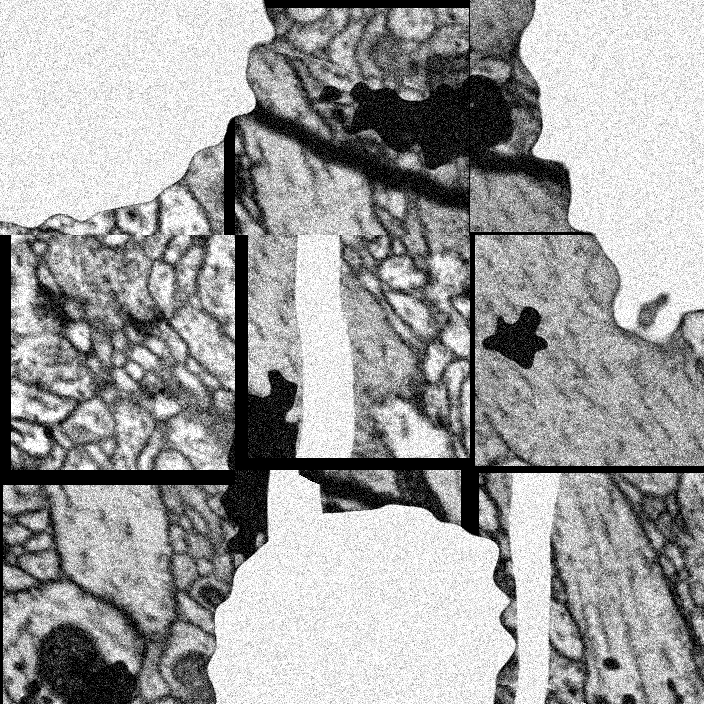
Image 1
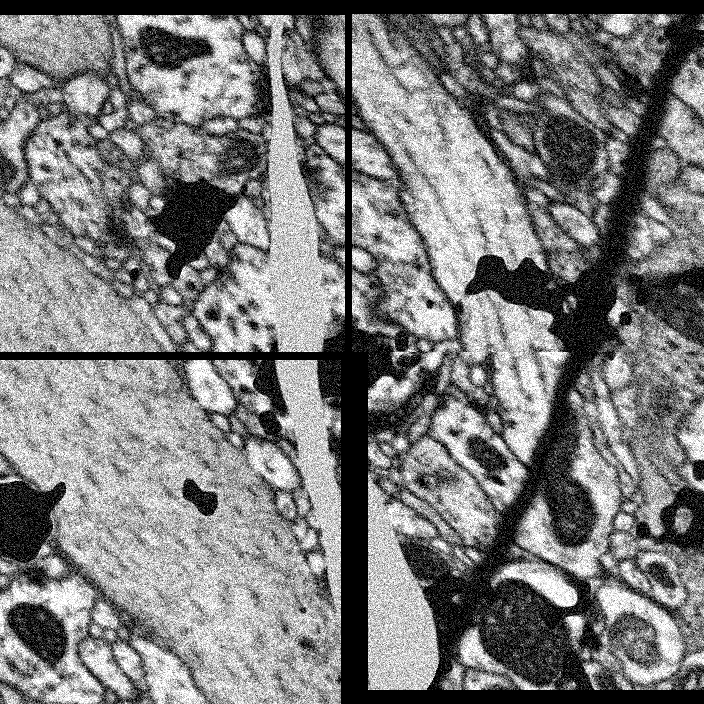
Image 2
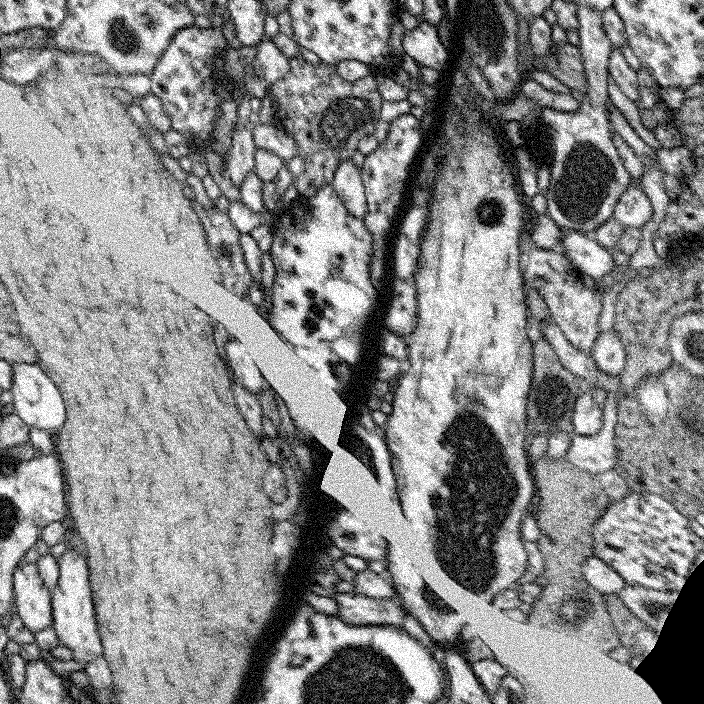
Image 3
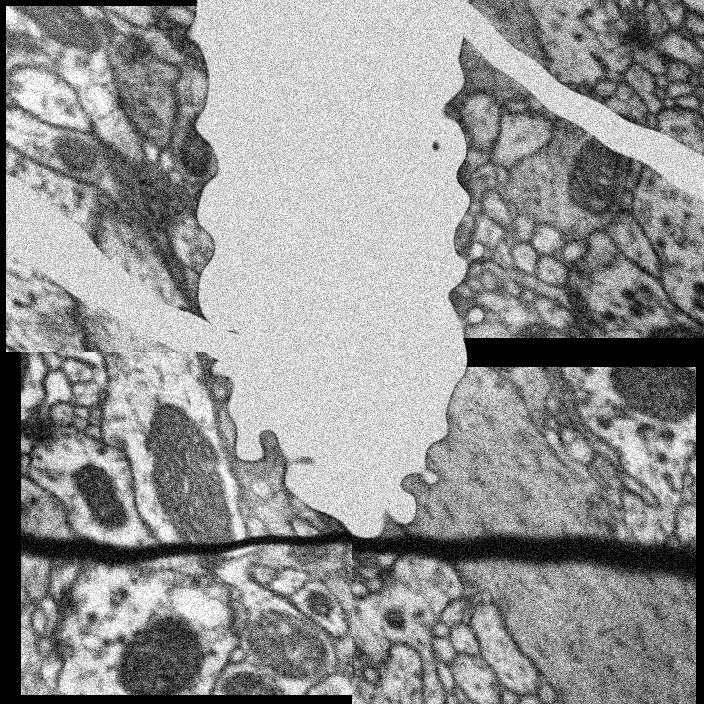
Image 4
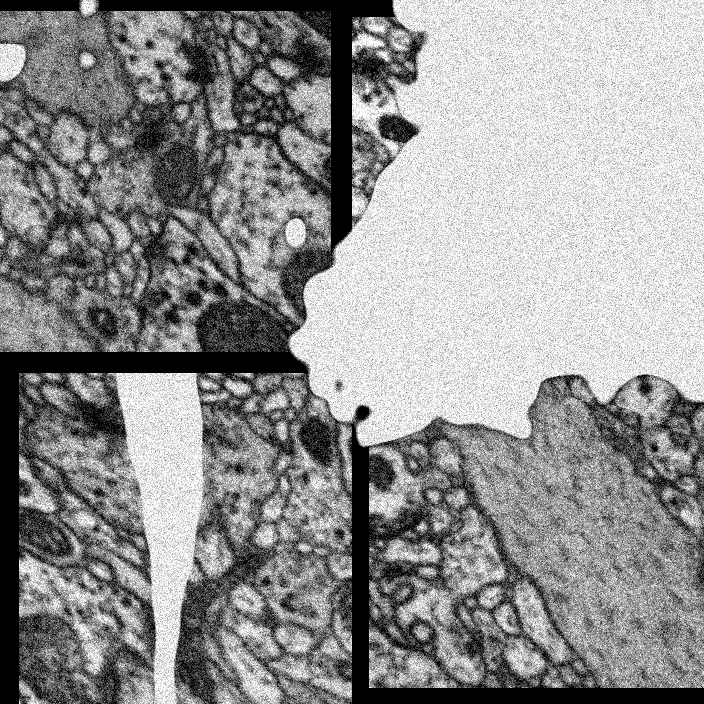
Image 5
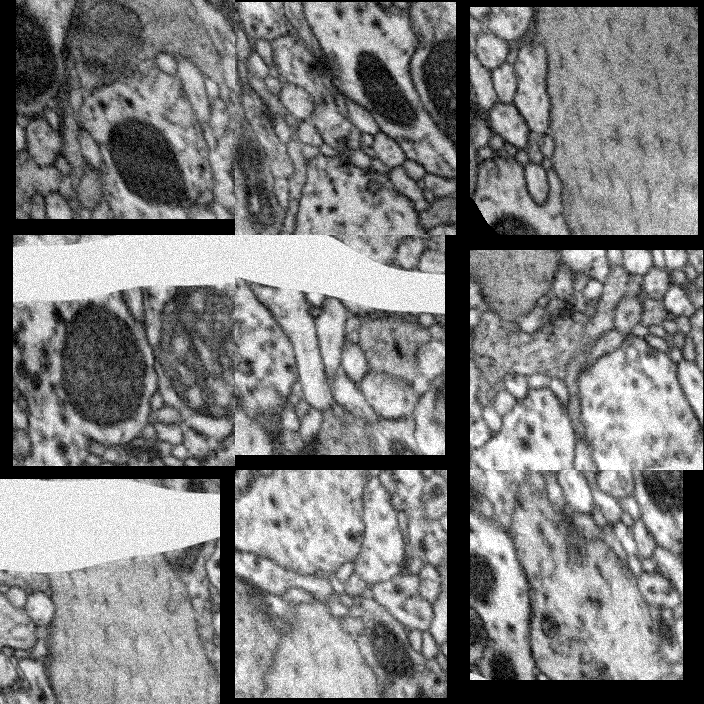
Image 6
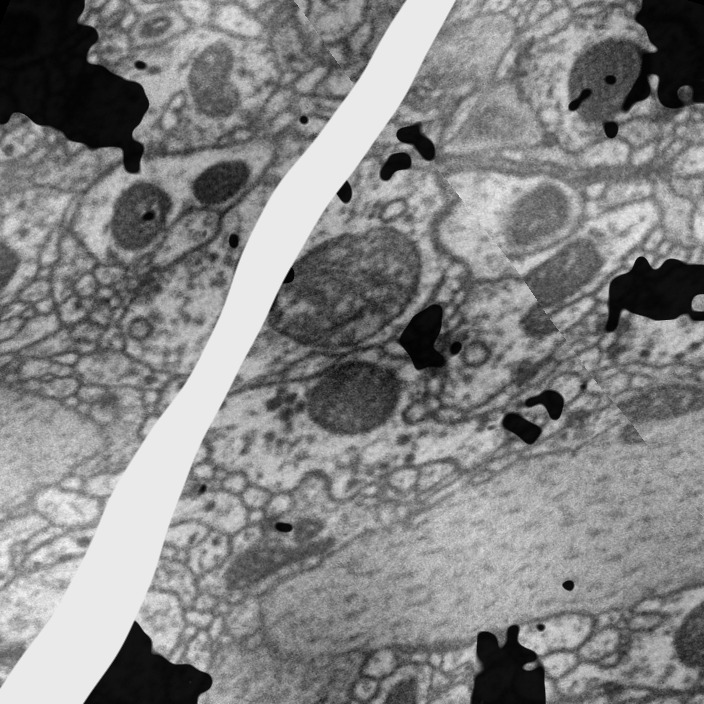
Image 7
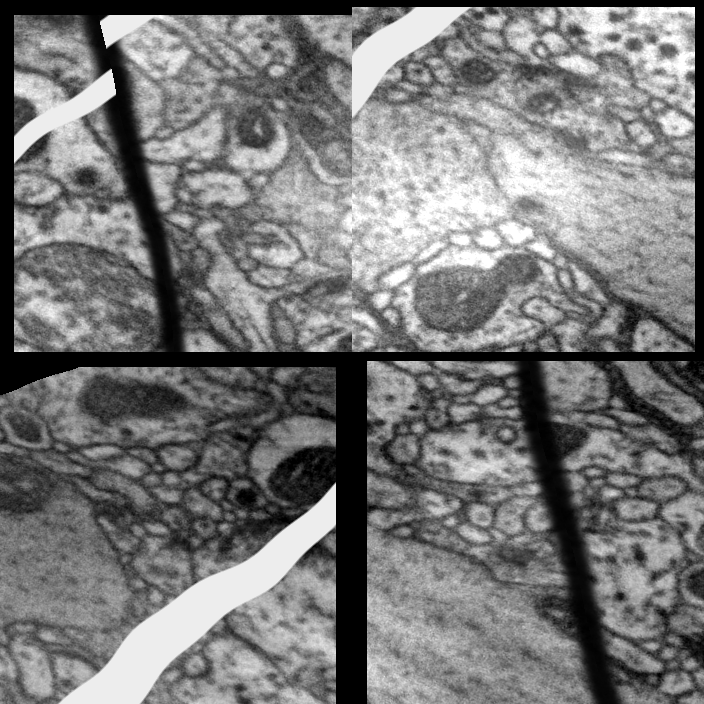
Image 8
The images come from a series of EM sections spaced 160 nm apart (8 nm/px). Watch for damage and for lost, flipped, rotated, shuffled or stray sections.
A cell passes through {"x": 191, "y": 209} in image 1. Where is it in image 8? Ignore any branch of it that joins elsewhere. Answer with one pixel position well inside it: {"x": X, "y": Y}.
{"x": 657, "y": 347}

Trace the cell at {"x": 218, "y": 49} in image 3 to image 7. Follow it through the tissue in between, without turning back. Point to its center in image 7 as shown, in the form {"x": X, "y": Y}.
{"x": 171, "y": 575}

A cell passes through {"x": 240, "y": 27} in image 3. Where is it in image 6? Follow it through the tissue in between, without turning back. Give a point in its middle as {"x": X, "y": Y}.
{"x": 440, "y": 499}

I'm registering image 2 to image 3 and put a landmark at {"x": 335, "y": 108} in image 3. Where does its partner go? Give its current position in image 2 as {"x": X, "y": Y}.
{"x": 213, "y": 165}

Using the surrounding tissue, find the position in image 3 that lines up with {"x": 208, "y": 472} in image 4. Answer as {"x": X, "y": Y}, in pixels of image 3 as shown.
{"x": 497, "y": 496}

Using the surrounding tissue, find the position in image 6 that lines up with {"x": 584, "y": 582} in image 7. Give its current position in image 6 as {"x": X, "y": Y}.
{"x": 584, "y": 115}

